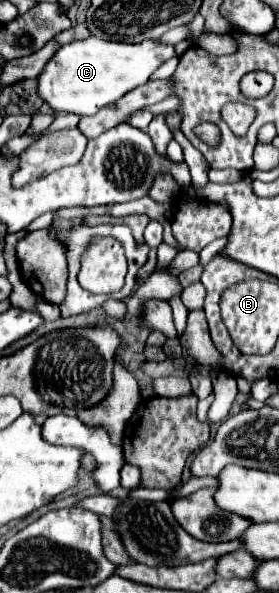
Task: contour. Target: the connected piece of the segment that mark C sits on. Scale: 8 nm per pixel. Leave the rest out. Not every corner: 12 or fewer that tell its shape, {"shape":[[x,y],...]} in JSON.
{"shape":[[91,35],[37,79],[57,113],[95,115],[177,53]]}

